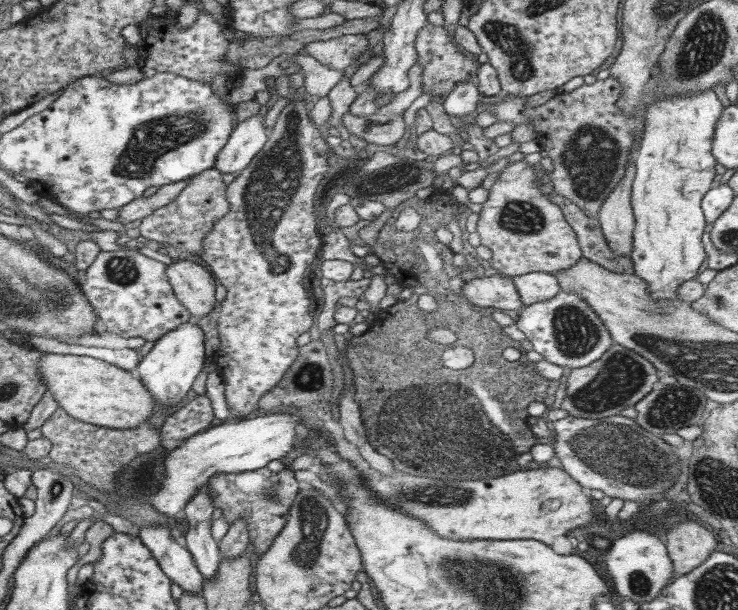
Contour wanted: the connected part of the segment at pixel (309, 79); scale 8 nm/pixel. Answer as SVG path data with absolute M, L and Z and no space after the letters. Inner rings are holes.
M298 54L290 56L291 65L294 66L298 63L302 67L302 72L305 80L303 83L306 92L303 92L305 96L316 95L326 96L342 78L344 78L344 70L332 70L329 66L321 64L316 58L306 55L301 56Z

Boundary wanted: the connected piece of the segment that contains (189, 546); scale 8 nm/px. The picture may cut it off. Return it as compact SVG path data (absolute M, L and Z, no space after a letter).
M208 483L197 488L195 496L185 505L184 512L190 525L184 536L186 549L192 553L203 579L210 579L218 573L221 556L218 542L212 538L212 516L216 508Z

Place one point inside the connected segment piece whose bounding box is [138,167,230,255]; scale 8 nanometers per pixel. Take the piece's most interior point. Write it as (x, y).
(184, 223)

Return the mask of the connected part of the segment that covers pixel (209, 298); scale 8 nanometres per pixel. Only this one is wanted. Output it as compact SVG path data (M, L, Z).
M174 260L172 264L166 265L166 276L178 301L190 311L192 318L202 318L202 315L214 309L218 283L207 268L192 260Z

